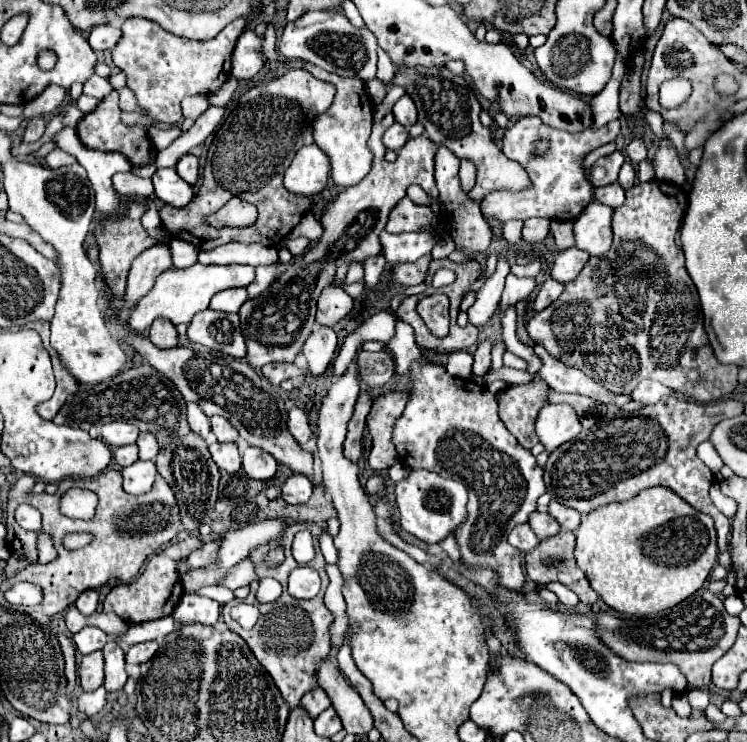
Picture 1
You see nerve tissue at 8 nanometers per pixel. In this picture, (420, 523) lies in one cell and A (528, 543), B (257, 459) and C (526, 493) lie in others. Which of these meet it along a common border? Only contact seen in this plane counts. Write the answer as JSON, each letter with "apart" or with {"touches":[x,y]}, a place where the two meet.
{"A":"apart","B":"apart","C":{"touches":[454,479]}}

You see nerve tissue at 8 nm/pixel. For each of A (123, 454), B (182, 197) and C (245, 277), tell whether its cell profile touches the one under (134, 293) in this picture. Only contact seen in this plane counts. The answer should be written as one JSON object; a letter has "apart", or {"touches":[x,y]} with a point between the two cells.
{"A":"apart","B":"apart","C":{"touches":[148,292]}}

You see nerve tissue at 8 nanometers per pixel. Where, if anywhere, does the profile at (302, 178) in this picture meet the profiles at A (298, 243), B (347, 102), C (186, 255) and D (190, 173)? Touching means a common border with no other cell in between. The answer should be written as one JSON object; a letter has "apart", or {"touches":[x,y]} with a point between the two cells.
{"A":"apart","B":{"touches":[326,155]},"C":"apart","D":"apart"}

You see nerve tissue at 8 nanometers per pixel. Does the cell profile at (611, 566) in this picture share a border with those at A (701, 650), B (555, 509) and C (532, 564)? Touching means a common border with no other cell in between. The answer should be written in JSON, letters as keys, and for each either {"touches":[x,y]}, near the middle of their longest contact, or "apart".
{"A":{"touches":[662,610]},"B":{"touches":[579,524]},"C":{"touches":[582,570]}}

